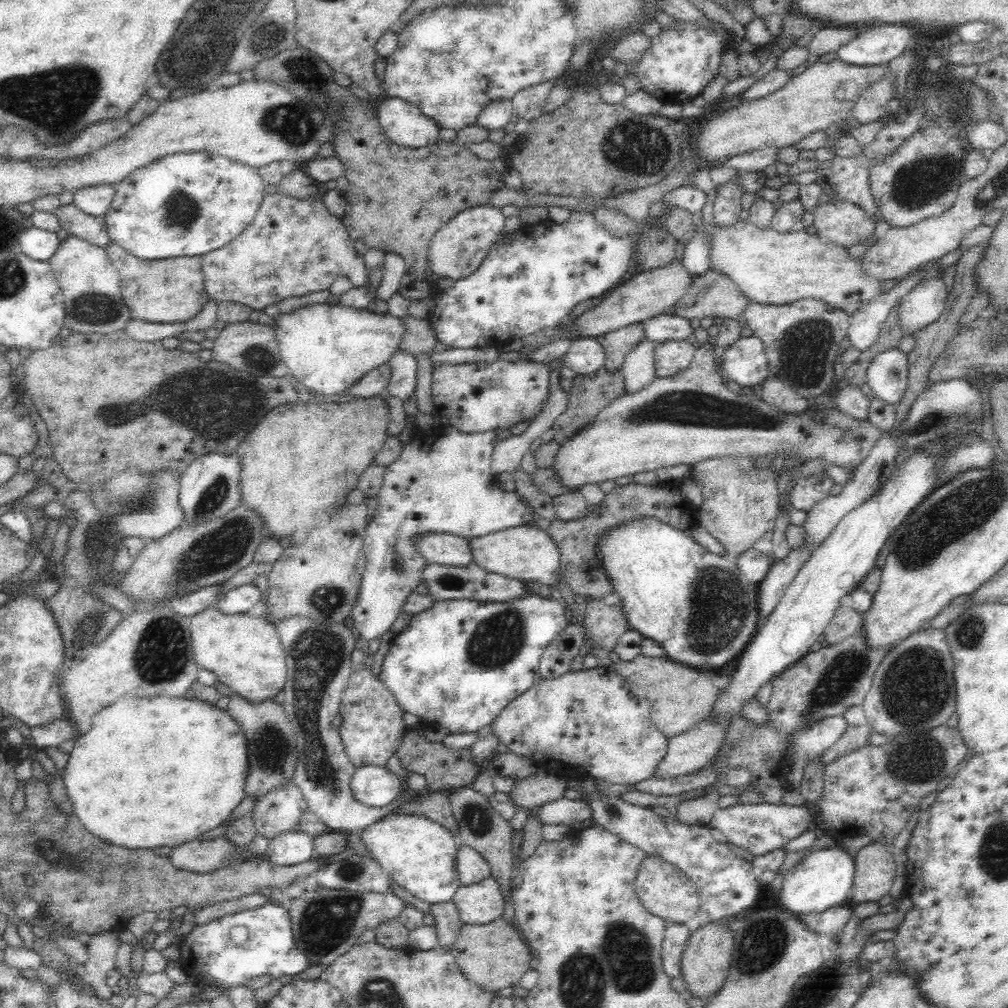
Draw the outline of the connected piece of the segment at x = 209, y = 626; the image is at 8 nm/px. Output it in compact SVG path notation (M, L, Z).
M210 604L190 616L190 632L197 665L213 672L234 693L250 702L262 702L282 690L286 682L286 653L276 629L263 615L224 614L216 604Z

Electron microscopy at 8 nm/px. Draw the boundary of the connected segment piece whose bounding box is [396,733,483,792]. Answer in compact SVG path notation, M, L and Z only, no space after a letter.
M408 733L400 743L396 756L404 769L412 771L426 780L427 791L446 791L452 788L462 789L472 785L472 782L483 772L483 765L473 762L470 750L447 750L438 742L426 742L425 735Z

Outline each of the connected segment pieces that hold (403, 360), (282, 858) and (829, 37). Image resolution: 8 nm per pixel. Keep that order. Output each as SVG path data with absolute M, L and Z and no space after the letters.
M401 349L387 364L391 366L391 377L382 395L390 394L402 402L414 397L418 361Z
M286 832L274 837L267 847L266 858L280 866L292 866L313 857L312 837L300 832Z
M864 25L857 27L822 27L814 33L810 42L806 45L809 56L821 56L837 50L850 39L853 39L864 29Z

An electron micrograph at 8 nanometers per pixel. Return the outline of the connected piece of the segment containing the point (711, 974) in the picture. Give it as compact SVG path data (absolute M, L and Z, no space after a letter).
M727 919L698 926L696 930L691 931L686 941L681 956L681 976L685 980L689 994L695 994L701 1001L718 992L728 976L734 948L734 935L728 925L730 921L731 919Z

